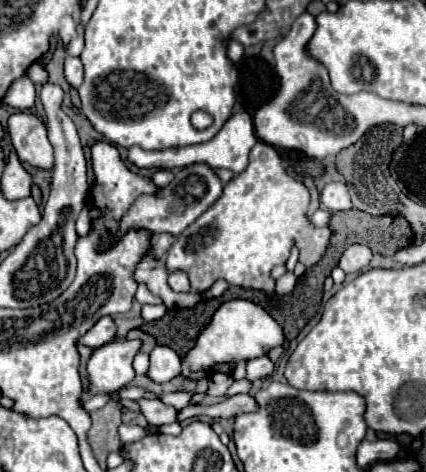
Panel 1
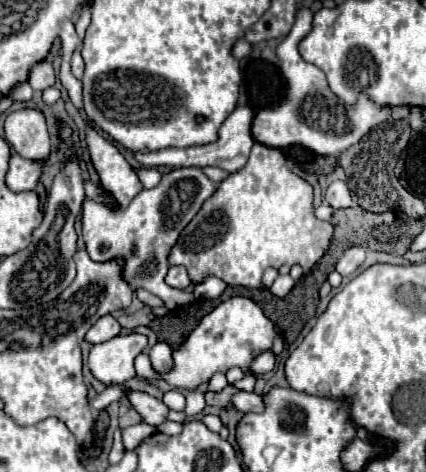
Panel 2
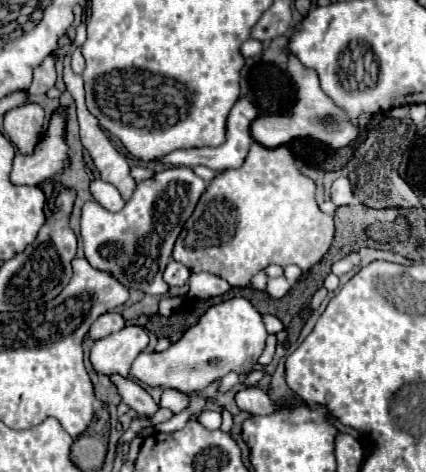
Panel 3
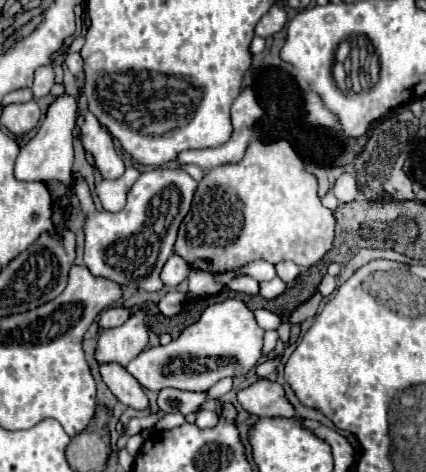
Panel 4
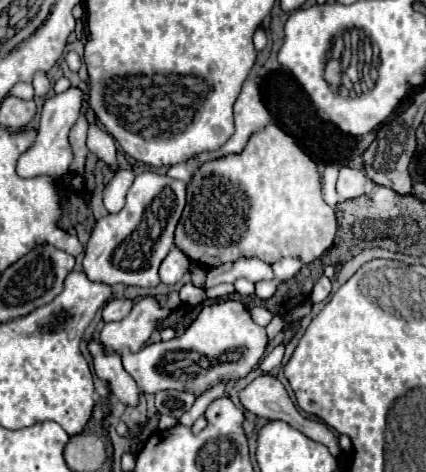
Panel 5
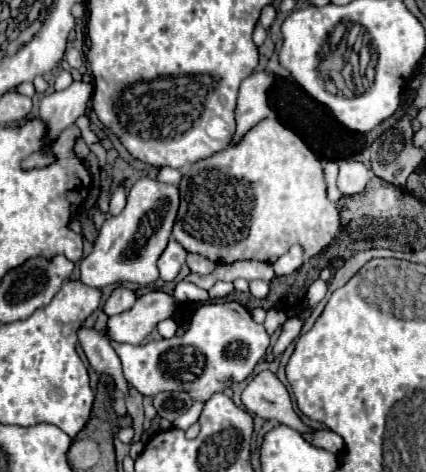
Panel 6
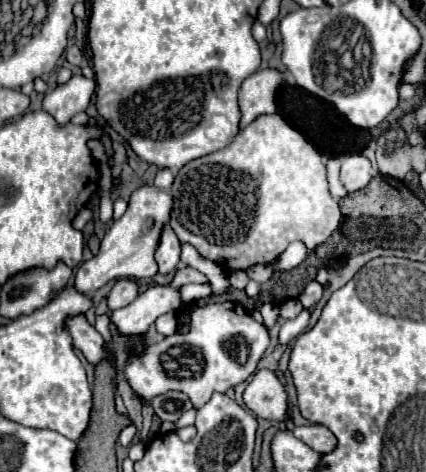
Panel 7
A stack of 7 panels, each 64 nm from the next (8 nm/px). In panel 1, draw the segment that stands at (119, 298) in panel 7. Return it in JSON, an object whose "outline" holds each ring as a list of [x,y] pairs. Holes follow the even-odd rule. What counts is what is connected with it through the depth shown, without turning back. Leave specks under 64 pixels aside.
{"outline":[[[102,316],[82,338],[80,342],[90,348],[98,348],[102,344],[108,344],[116,338],[116,324],[110,316]]]}

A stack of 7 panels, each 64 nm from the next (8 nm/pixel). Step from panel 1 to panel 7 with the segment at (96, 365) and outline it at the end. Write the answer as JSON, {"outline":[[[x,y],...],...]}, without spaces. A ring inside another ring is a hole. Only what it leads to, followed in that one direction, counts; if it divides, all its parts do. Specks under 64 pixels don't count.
{"outline":[[[186,266],[174,272],[172,282],[154,284],[144,290],[134,302],[124,308],[118,308],[110,314],[110,320],[118,326],[118,332],[124,336],[144,336],[148,326],[166,312],[176,312],[182,304],[180,288],[190,282],[206,282],[208,278],[198,270]]]}

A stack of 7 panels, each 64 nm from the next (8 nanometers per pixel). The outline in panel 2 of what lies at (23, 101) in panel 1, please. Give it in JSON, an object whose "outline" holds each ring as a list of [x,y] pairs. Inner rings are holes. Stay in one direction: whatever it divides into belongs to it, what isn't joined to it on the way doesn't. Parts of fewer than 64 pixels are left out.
{"outline":[[[28,82],[18,84],[18,86],[10,92],[10,98],[14,98],[14,100],[30,100],[30,98],[32,98],[32,88],[30,88],[30,84],[28,84]]]}

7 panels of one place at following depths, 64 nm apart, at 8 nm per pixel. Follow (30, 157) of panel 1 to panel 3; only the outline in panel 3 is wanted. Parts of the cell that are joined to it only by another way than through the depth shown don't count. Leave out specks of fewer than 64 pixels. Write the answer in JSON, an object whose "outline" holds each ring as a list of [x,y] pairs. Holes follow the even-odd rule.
{"outline":[[[24,104],[4,114],[4,130],[22,154],[30,154],[44,130],[44,110],[38,104]]]}

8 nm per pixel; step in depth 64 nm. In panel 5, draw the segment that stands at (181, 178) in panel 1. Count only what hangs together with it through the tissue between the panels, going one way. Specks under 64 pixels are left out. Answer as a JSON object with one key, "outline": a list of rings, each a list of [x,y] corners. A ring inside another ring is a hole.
{"outline":[[[154,172],[136,176],[128,190],[126,206],[118,214],[100,218],[90,234],[84,254],[84,272],[98,284],[128,284],[150,288],[160,282],[158,266],[174,246],[174,228],[186,204],[186,182]]]}

